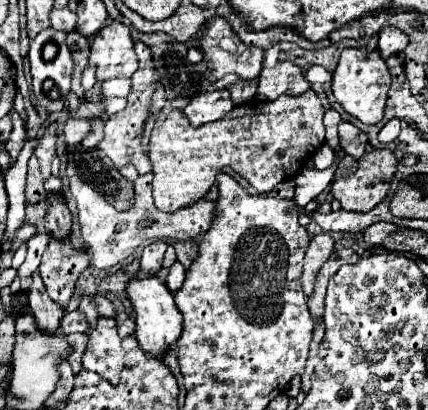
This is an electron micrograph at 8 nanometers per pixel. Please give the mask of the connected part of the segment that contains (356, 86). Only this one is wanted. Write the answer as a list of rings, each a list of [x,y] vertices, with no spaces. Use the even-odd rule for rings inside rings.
[[[364,49],[342,51],[338,67],[332,75],[332,93],[346,113],[354,115],[362,123],[370,123],[370,125],[378,123],[384,117],[388,87],[390,87],[390,73],[378,51],[364,51]]]

